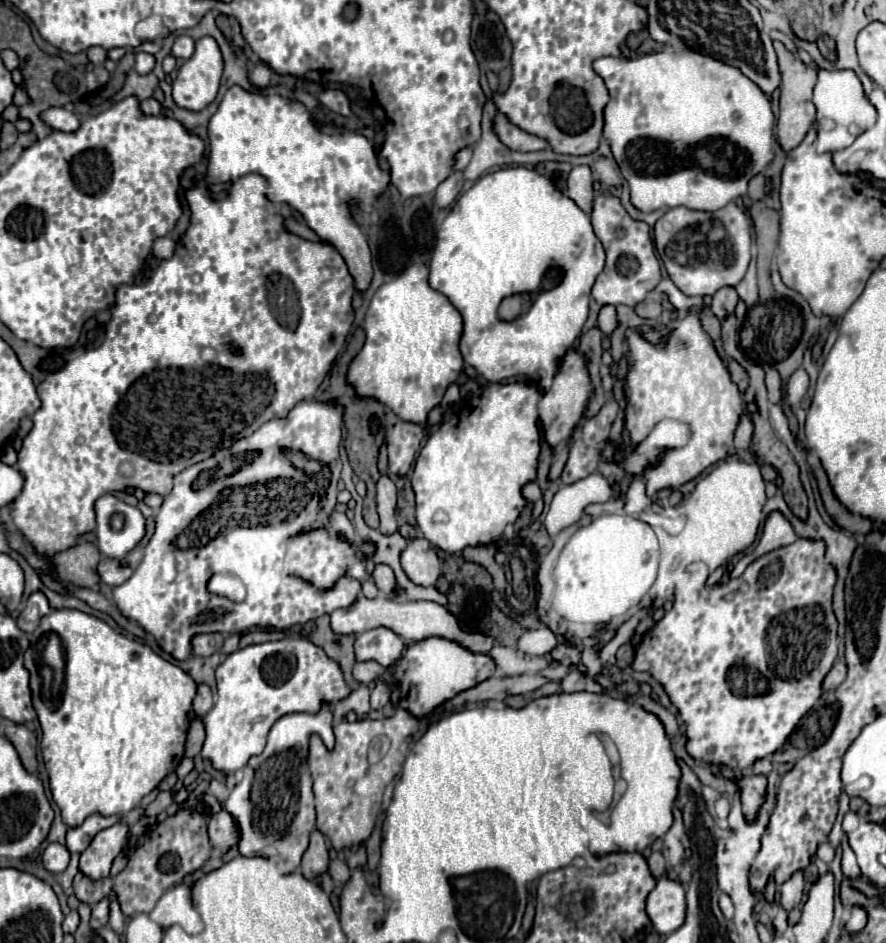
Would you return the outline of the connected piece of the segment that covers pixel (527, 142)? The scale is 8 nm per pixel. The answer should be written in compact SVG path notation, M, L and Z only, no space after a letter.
M497 114L497 120L495 120L495 132L499 136L499 140L511 148L511 150L519 150L519 152L537 152L537 150L545 150L549 148L549 142L535 136L535 134L529 134L521 128L517 128L515 124L511 124L503 114Z

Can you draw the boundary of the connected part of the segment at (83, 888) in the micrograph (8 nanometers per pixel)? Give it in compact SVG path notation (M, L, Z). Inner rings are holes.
M81 872L75 876L73 880L73 890L75 890L75 896L89 904L89 906L95 906L97 902L101 902L109 890L111 890L111 880L103 880L103 882L93 882L91 878L83 876Z

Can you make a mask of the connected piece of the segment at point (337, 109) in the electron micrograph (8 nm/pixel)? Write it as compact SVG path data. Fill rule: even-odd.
M325 90L319 94L319 100L323 106L331 108L335 114L351 116L351 106L349 106L349 100L345 100L343 90Z

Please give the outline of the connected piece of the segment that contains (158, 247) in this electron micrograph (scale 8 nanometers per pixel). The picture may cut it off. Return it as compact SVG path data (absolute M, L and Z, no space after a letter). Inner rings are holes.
M163 236L163 238L157 238L155 244L153 244L153 254L159 258L159 260L167 260L171 258L175 252L175 242L169 238L169 236Z

